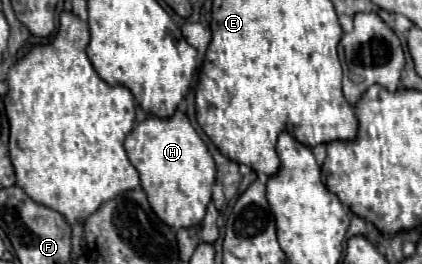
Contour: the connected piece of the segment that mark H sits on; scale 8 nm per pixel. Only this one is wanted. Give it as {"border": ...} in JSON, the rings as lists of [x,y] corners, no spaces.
{"border":[[[177,109],[165,119],[151,115],[137,123],[125,139],[125,151],[139,171],[141,185],[161,221],[175,229],[181,225],[199,225],[203,221],[205,209],[211,201],[215,161],[183,111]]]}

